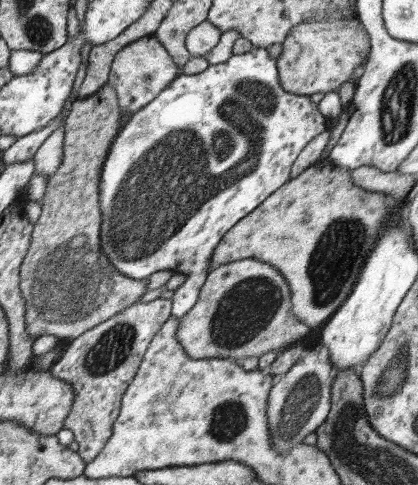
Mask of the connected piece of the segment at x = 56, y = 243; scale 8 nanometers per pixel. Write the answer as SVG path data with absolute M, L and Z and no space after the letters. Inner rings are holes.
M108 83L86 99L75 99L64 121L63 158L60 168L47 178L46 192L42 196L42 213L33 224L28 253L20 266L19 289L25 300L25 318L32 343L44 334L72 341L86 330L111 319L124 309L137 303L146 293L149 281L132 279L118 272L101 248L100 228L100 174L116 134L131 119L133 113L120 109L114 87Z

